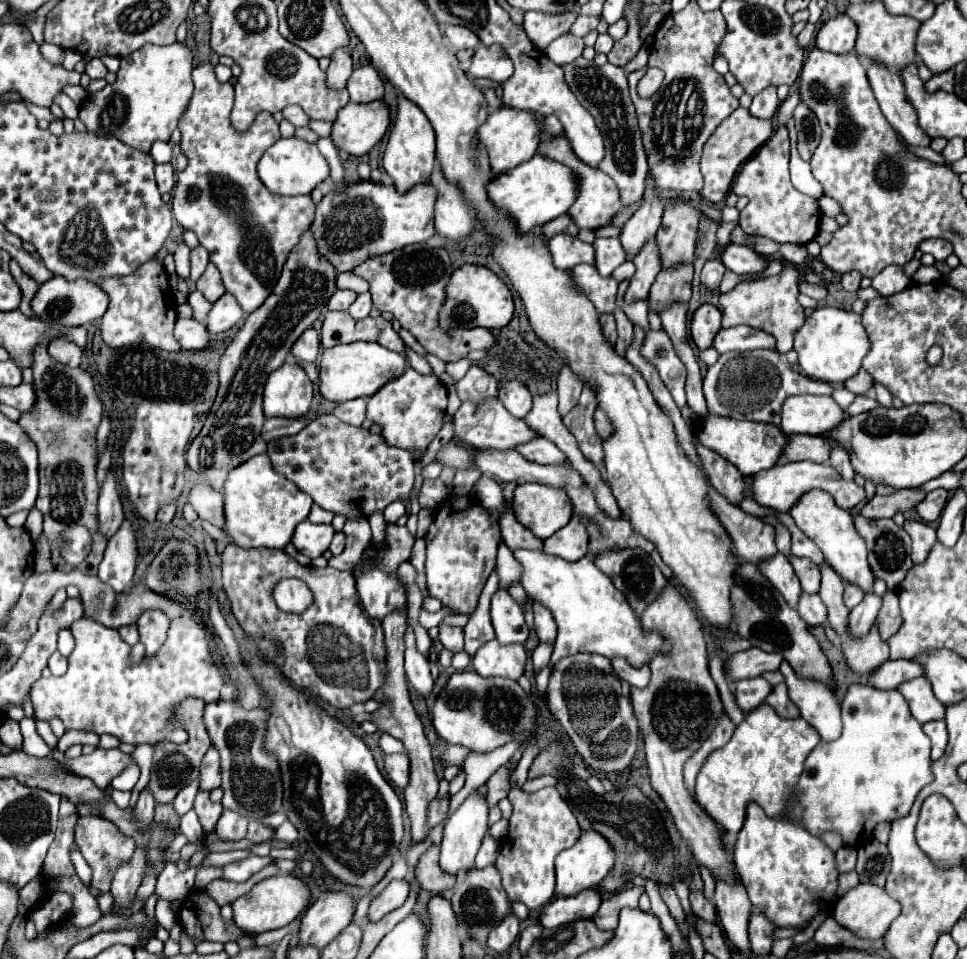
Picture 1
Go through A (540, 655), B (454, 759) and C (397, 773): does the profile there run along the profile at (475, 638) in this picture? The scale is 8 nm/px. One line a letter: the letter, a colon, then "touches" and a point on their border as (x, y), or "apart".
A: apart
B: apart
C: apart

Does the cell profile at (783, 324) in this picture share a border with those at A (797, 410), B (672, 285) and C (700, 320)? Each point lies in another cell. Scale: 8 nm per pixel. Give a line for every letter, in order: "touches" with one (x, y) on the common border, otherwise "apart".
A: apart
B: apart
C: touches (721, 314)

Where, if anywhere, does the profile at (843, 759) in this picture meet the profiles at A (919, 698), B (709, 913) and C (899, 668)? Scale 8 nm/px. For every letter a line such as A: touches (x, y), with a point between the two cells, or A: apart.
A: touches (908, 707)
B: apart
C: touches (878, 687)

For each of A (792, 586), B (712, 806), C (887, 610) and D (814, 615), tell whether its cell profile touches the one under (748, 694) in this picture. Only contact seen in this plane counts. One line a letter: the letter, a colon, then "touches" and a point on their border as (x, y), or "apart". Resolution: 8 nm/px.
A: apart
B: touches (756, 707)
C: apart
D: apart

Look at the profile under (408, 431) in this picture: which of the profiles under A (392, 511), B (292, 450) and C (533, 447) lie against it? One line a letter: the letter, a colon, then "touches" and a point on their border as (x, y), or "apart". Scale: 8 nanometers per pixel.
A: apart
B: touches (395, 445)
C: apart

